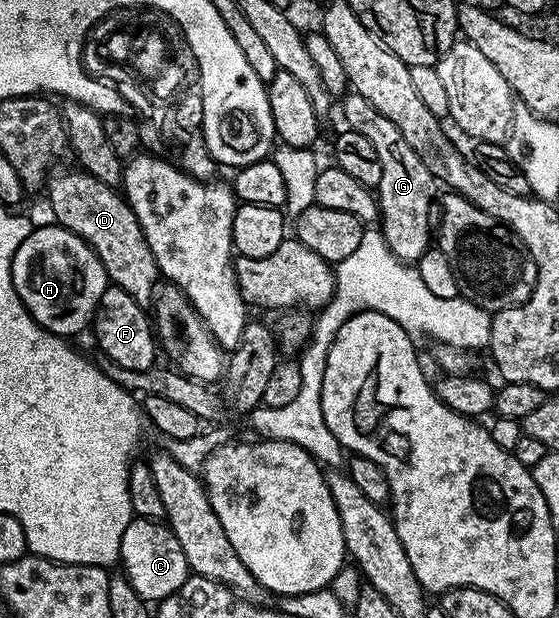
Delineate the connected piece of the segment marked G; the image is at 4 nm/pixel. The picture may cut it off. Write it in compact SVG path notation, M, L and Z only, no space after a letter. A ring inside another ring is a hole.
M350 91L341 98L342 117L345 128L364 135L364 139L372 142L372 147L380 154L380 183L376 190L378 198L378 211L380 214L380 232L386 240L388 248L400 261L410 263L415 260L414 233L431 232L430 204L435 204L434 185L436 178L434 172L426 166L423 154L412 151L408 147L408 139L396 131L396 123L384 119L364 95Z

